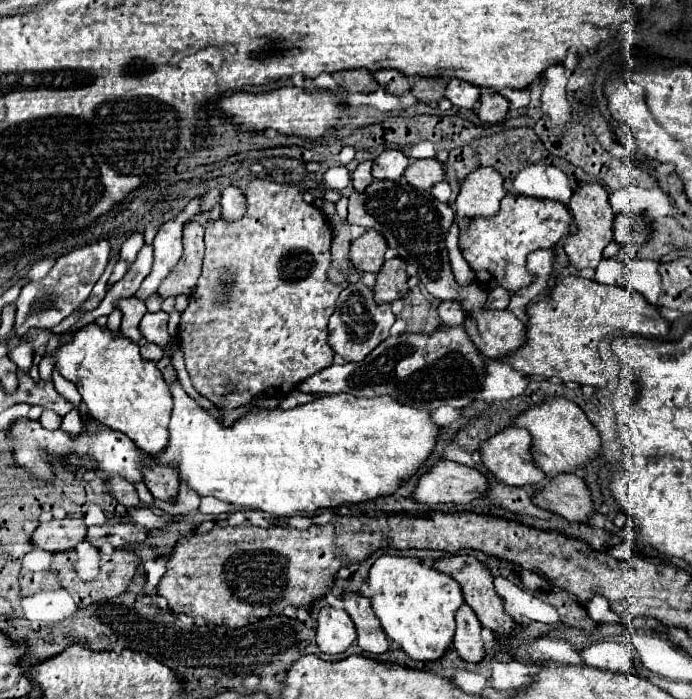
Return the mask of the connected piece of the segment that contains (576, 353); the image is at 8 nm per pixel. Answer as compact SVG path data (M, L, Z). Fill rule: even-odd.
M570 274L558 278L550 296L526 306L526 342L514 354L508 354L504 362L528 376L560 378L564 382L600 388L606 386L606 378L598 342L614 332L658 338L668 334L668 324L658 310L642 298L642 294L632 292L626 286L608 286Z

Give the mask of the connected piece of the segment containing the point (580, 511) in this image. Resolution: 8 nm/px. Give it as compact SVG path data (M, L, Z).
M556 474L548 480L548 486L542 486L532 502L538 508L550 510L554 514L564 516L568 522L586 522L592 514L592 498L582 478L576 474Z

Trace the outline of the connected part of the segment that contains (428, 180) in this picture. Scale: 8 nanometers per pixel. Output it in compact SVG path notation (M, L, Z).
M436 158L416 160L406 168L406 180L418 190L430 190L438 180L444 180L444 166Z

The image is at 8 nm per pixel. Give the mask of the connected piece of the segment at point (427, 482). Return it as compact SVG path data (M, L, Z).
M438 460L426 474L418 478L414 488L414 500L426 506L436 504L470 504L476 498L486 494L488 482L486 476L474 468Z

